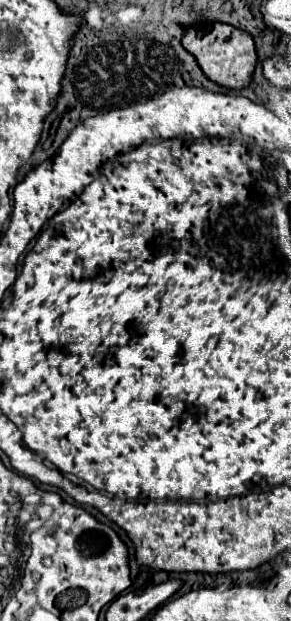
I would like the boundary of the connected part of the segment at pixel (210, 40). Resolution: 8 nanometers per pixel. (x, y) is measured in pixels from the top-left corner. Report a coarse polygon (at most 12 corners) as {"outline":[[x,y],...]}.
{"outline":[[228,23],[182,47],[206,77],[240,89],[256,67],[252,37]]}

